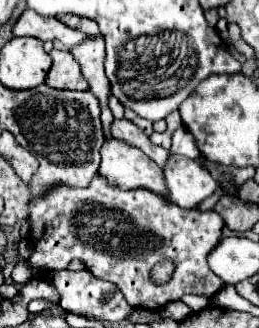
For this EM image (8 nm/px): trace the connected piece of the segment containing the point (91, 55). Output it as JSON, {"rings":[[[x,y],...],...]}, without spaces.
{"rings":[[[101,34],[89,36],[83,42],[79,42],[79,46],[73,46],[69,52],[79,62],[81,72],[83,72],[85,80],[89,82],[91,92],[101,100],[101,122],[103,122],[105,138],[111,138],[109,124],[113,122],[113,114],[107,108],[109,80],[107,80],[105,66],[103,66],[103,58],[105,58],[105,42],[103,42],[103,36]]]}

